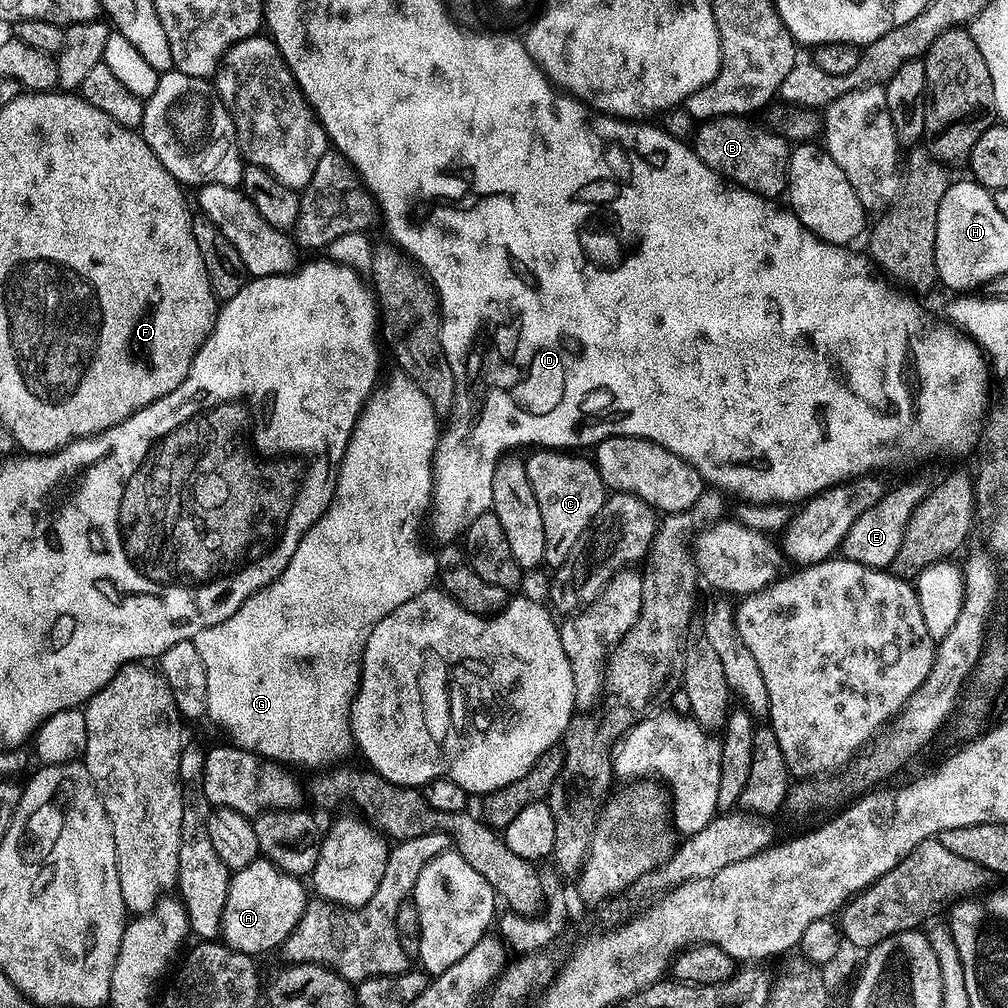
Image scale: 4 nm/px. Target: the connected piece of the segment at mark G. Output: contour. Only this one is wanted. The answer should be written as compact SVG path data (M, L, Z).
M395 374L388 381L381 383L379 387L373 391L372 395L364 402L363 408L360 410L360 417L356 420L356 425L352 431L352 436L348 439L348 445L344 451L344 457L340 459L338 471L334 476L334 491L332 493L332 501L327 510L322 514L322 518L318 518L318 522L314 522L314 526L310 526L310 530L298 542L298 550L294 550L294 558L290 558L290 562L286 566L286 570L282 570L282 574L278 574L278 578L270 581L265 588L259 588L250 598L246 598L242 602L242 606L238 606L238 610L234 614L230 614L230 618L226 618L226 622L222 622L218 626L210 626L203 628L196 635L196 645L198 646L198 654L202 654L202 666L206 666L206 698L208 699L207 719L213 720L226 735L229 736L231 743L237 748L244 748L248 752L254 752L257 756L279 762L285 766L293 766L292 764L301 764L304 768L316 768L315 770L324 770L329 766L339 765L348 756L348 751L353 751L354 741L352 738L352 704L356 700L356 693L360 691L360 664L364 660L364 647L370 638L370 634L374 630L374 626L378 626L378 622L382 622L382 618L386 618L386 614L390 614L394 610L398 610L398 606L402 606L402 602L410 602L410 598L414 598L418 594L422 594L427 588L433 587L436 576L436 560L430 553L426 552L416 541L416 519L420 516L420 511L429 507L432 499L432 459L436 453L436 442L438 439L438 424L436 428L436 419L438 413L434 406L430 406L430 398L426 398L426 394L422 394L422 390L409 378L403 374Z

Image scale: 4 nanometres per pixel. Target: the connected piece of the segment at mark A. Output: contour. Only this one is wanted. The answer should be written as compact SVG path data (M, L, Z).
M257 858L245 868L235 869L228 881L226 906L220 923L223 943L253 958L259 957L259 952L268 952L271 948L279 949L285 938L294 930L294 926L298 926L304 908L310 902L310 896L304 893L304 884L305 881L301 877L292 876L281 868L277 868L271 860L263 858Z

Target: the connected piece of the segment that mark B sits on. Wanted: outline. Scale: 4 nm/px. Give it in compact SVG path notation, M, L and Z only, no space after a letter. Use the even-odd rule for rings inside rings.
M714 116L695 129L694 147L698 158L706 162L725 181L749 188L759 196L780 198L788 191L789 141L767 127L751 124L742 116Z

